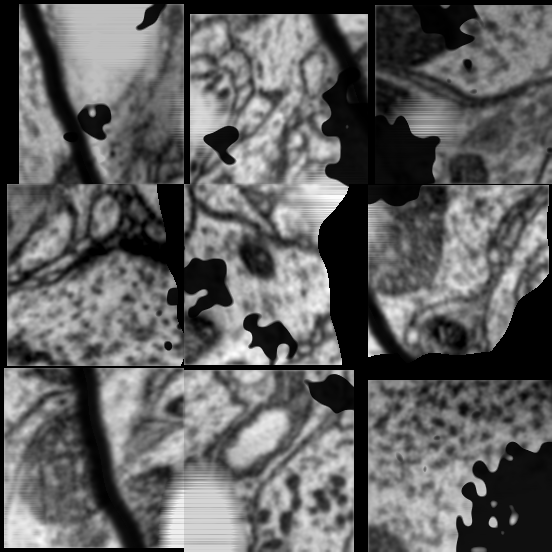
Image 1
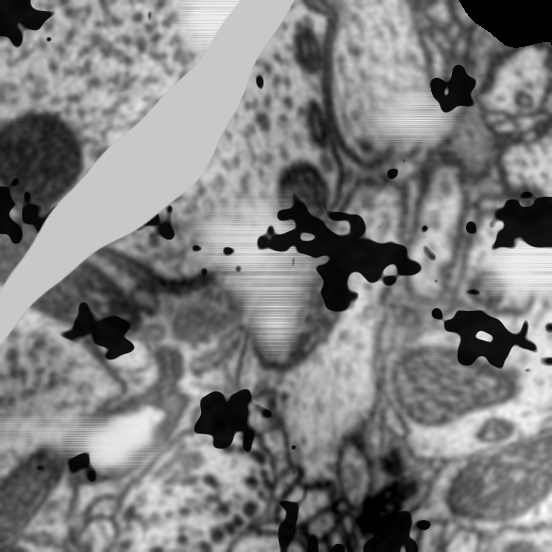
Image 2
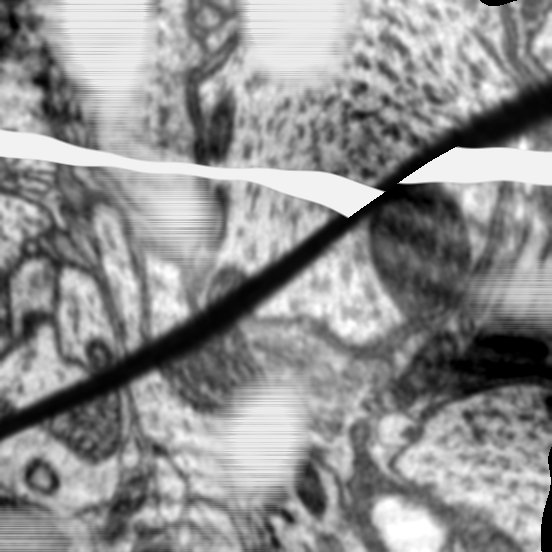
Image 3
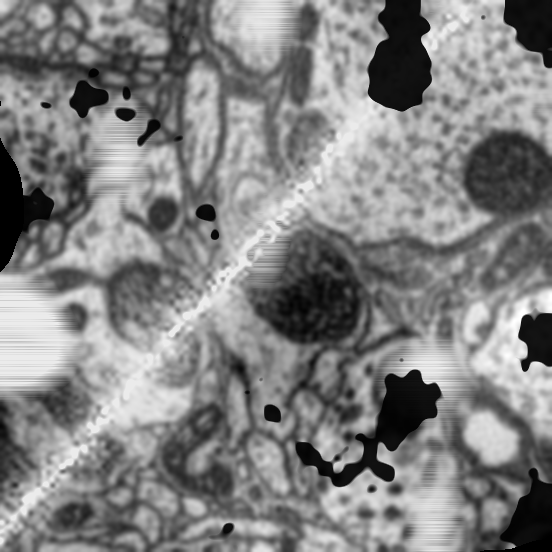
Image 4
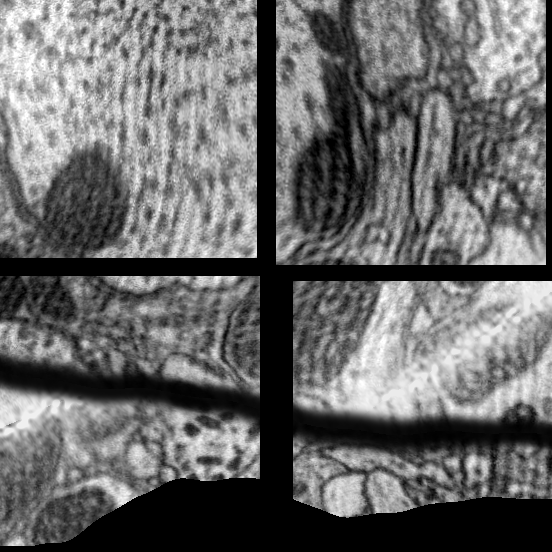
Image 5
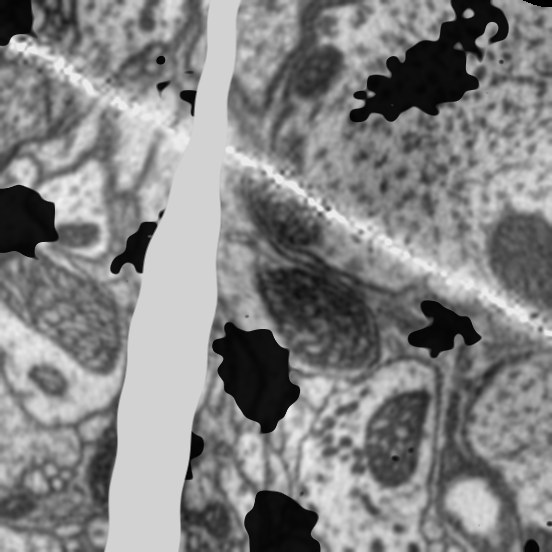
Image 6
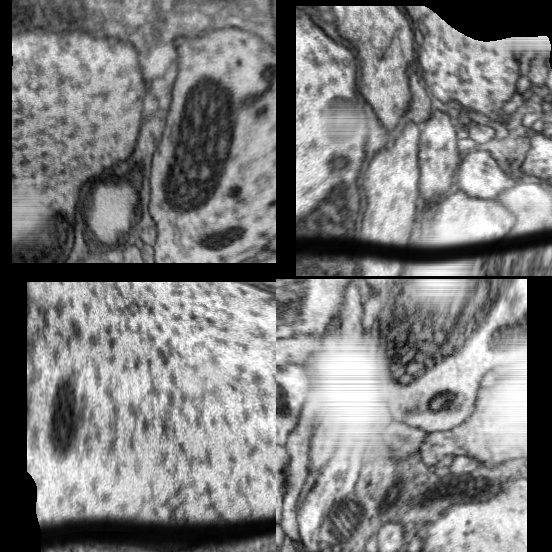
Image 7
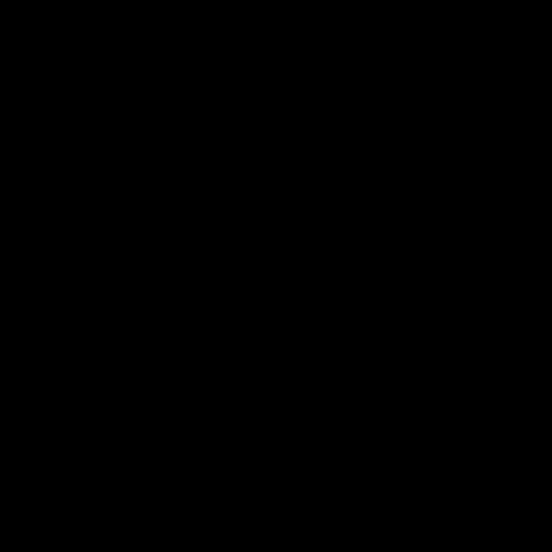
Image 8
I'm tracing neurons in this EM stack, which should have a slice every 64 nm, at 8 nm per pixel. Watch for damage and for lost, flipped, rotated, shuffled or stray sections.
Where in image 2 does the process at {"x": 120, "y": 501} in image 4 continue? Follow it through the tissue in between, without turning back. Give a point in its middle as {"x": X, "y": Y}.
{"x": 463, "y": 549}

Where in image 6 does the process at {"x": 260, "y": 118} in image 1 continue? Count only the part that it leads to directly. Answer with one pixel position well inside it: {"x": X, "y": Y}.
{"x": 247, "y": 451}

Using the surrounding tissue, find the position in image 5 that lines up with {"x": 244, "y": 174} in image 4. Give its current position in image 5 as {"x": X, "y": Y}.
{"x": 384, "y": 223}

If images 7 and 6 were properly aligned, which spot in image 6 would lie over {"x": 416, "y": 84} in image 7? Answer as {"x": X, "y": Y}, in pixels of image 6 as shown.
{"x": 196, "y": 32}

